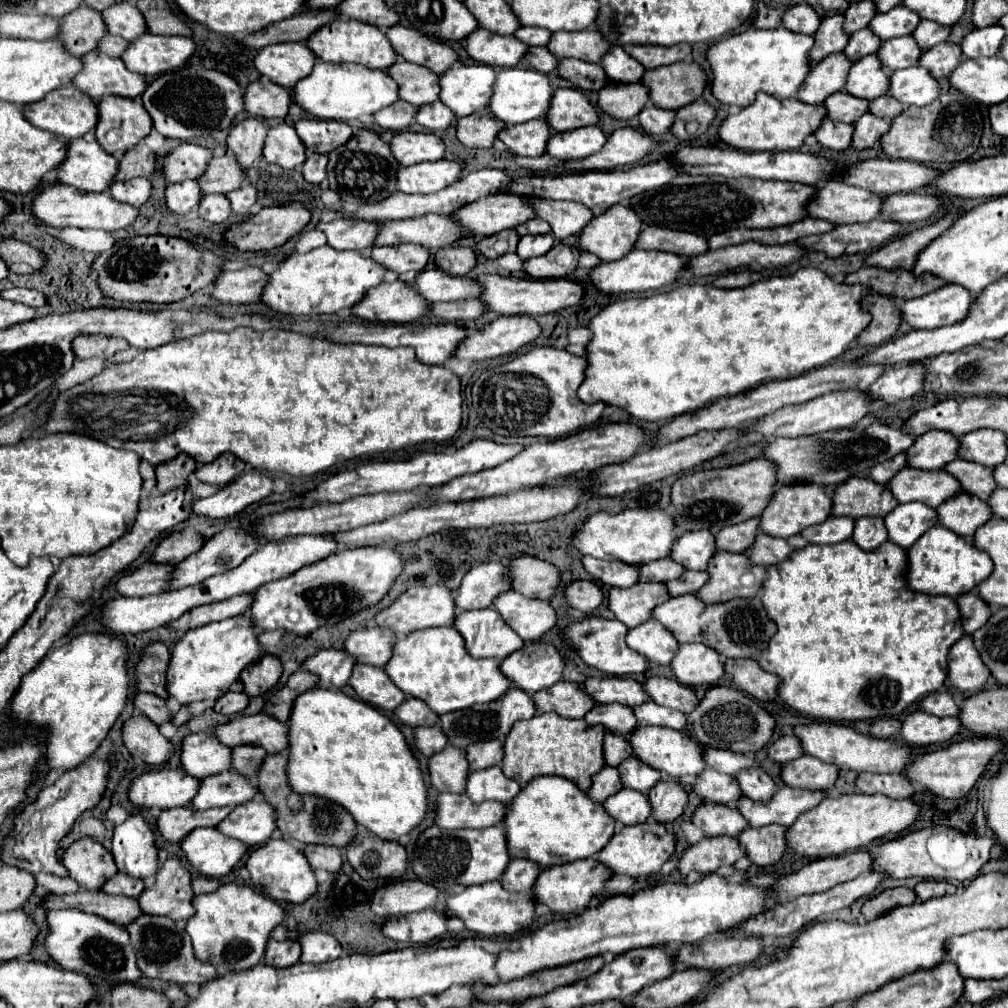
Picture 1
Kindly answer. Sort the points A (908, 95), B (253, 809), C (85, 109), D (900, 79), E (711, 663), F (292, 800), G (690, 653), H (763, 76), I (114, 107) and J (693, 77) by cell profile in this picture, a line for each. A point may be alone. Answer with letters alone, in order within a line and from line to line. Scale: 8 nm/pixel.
A D
B
C
E G
F
H
I
J

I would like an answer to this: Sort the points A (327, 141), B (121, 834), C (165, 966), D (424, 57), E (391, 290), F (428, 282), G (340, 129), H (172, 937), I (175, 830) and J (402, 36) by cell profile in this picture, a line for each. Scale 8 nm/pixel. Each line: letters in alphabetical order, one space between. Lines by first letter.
A G
B
C H
D J
E
F
I

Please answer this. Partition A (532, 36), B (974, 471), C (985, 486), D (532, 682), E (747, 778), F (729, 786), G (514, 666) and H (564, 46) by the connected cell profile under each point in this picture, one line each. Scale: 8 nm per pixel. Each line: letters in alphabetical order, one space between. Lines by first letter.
A
B C
D G
E
F
H

